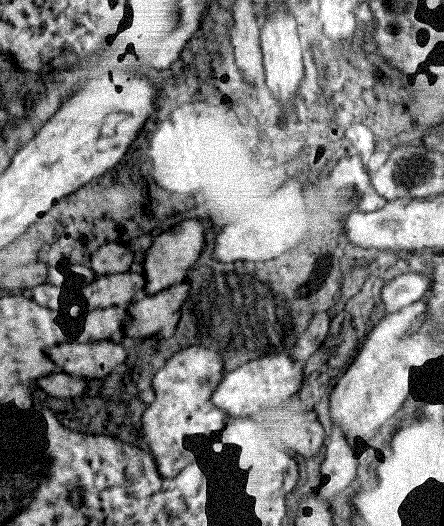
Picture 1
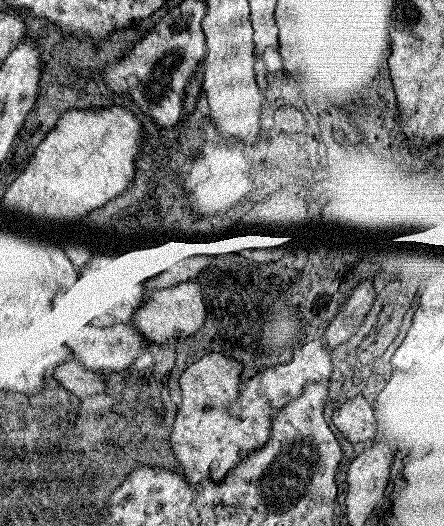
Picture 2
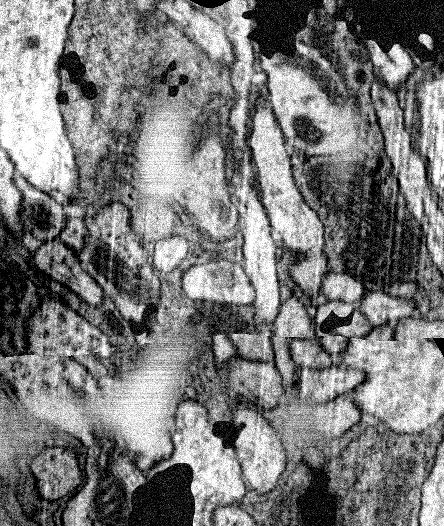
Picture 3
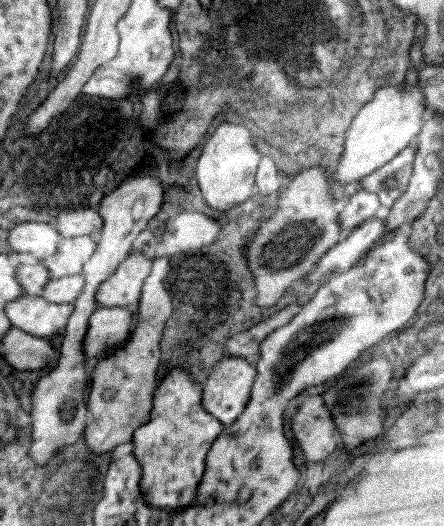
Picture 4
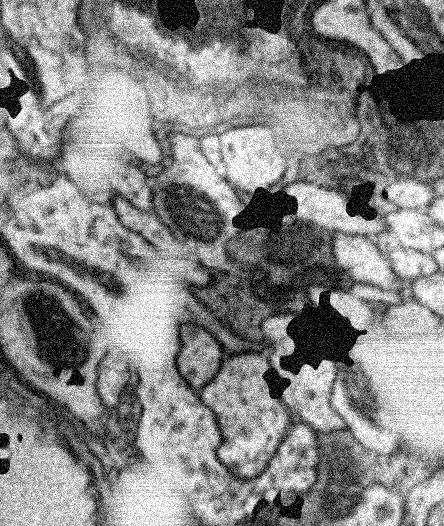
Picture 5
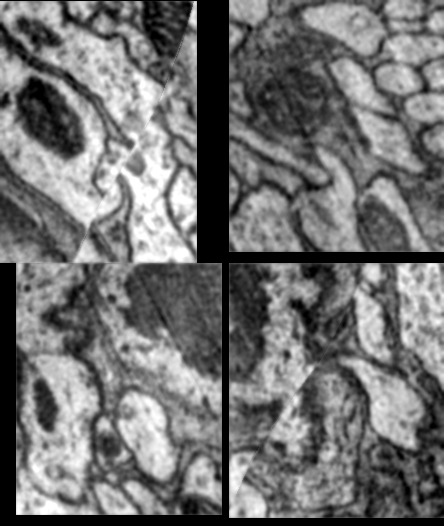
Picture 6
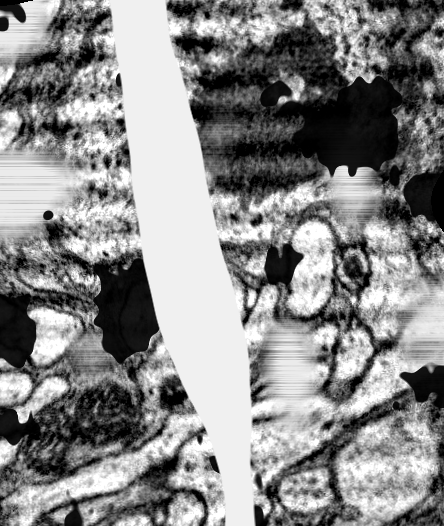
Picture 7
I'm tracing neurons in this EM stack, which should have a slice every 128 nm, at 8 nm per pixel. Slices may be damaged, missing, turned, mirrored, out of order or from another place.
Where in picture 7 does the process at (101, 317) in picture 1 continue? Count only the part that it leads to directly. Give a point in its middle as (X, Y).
(4, 390)

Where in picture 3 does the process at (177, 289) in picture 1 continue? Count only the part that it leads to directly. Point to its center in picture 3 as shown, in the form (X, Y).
(259, 383)

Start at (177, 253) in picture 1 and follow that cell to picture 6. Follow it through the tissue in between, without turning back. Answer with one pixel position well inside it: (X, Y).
(356, 84)

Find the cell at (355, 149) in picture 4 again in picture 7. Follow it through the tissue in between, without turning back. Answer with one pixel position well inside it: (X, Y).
(312, 263)

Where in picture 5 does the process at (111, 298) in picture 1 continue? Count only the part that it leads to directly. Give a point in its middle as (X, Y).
(416, 231)

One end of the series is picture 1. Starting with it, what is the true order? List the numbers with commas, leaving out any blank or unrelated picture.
1, 2, 3, 4, 5, 6, 7

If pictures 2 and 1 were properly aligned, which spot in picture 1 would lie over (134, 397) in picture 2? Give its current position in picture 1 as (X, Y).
(97, 397)

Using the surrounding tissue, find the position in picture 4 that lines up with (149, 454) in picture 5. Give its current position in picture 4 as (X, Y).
(260, 504)

